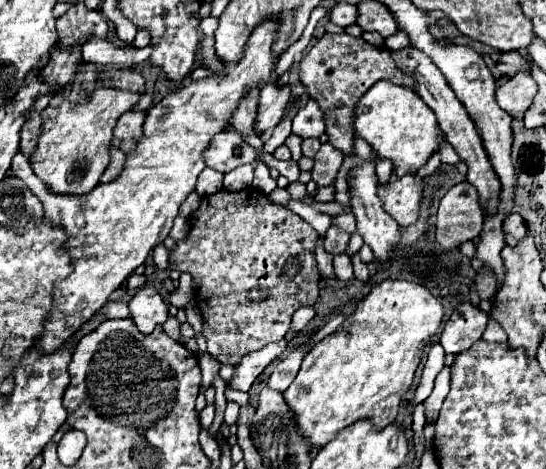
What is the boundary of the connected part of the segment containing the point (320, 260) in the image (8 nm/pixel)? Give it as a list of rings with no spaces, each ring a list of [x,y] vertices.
[[[322,239],[316,245],[316,263],[318,263],[318,273],[322,279],[332,279],[334,277],[334,267],[332,267],[332,255],[328,255],[322,247]]]

